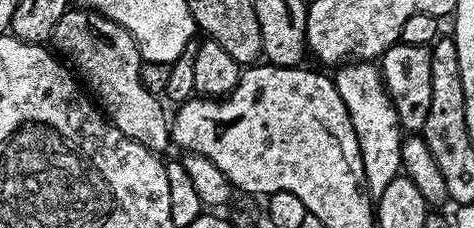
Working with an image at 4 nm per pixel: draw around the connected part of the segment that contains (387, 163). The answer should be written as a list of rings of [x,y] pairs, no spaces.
[[[348,62],[335,69],[334,92],[342,98],[346,114],[350,114],[350,122],[358,138],[358,150],[362,154],[364,182],[368,194],[373,198],[380,196],[382,190],[386,190],[386,186],[390,186],[393,178],[402,172],[400,166],[402,129],[398,114],[384,85],[384,77],[381,76],[375,63]]]

